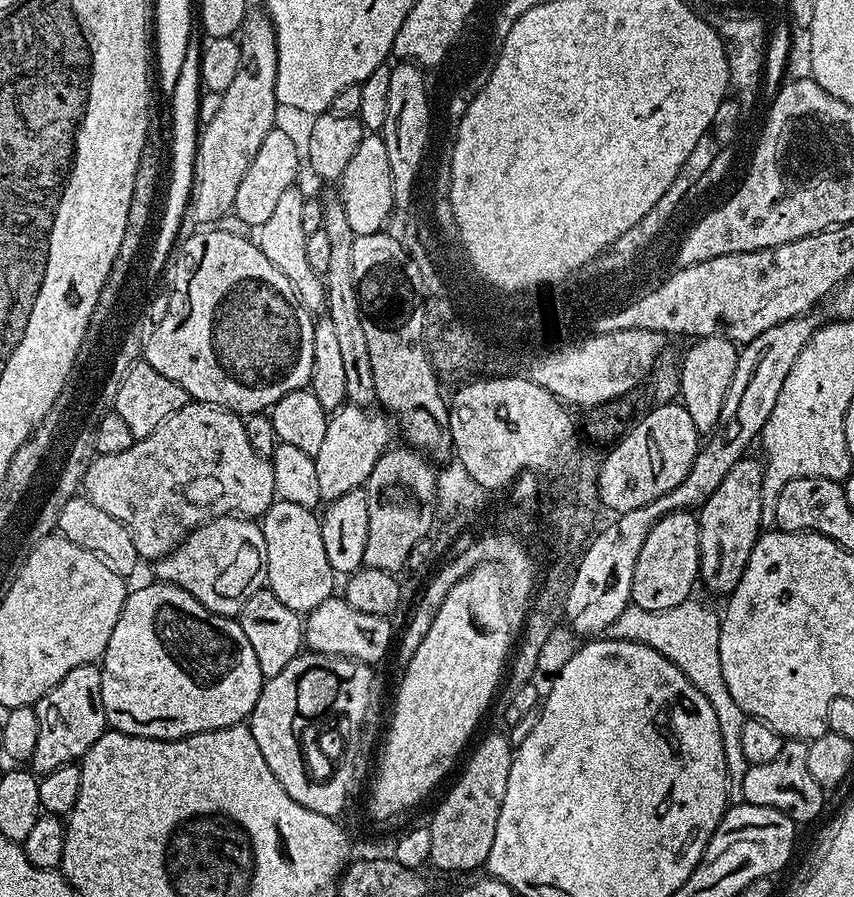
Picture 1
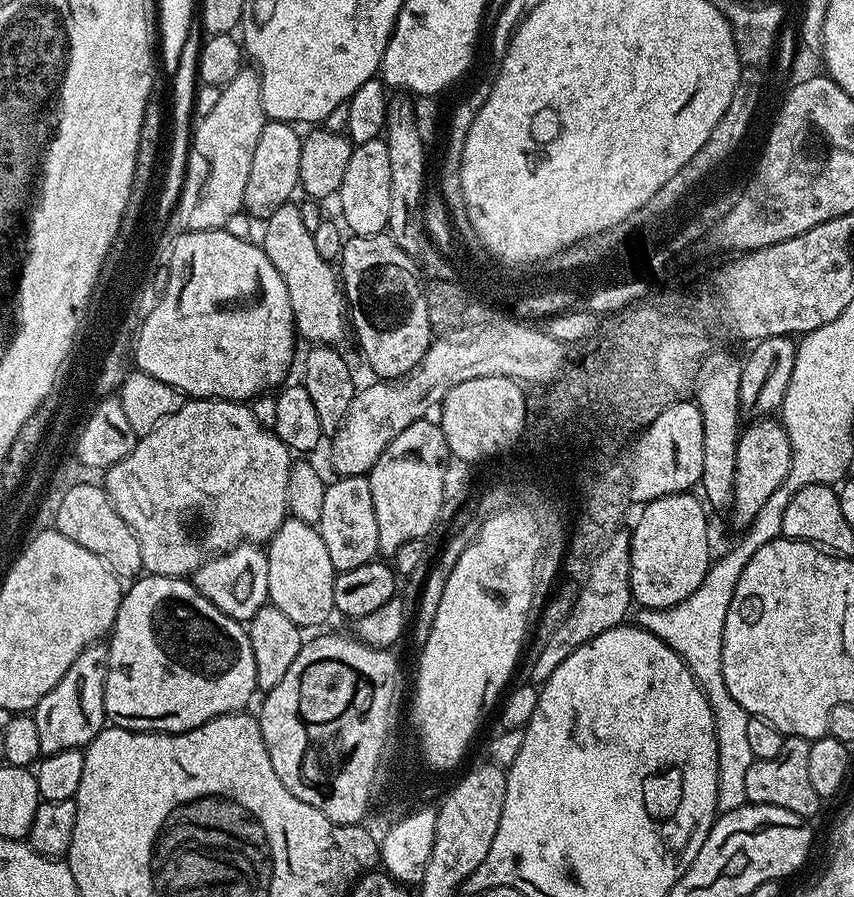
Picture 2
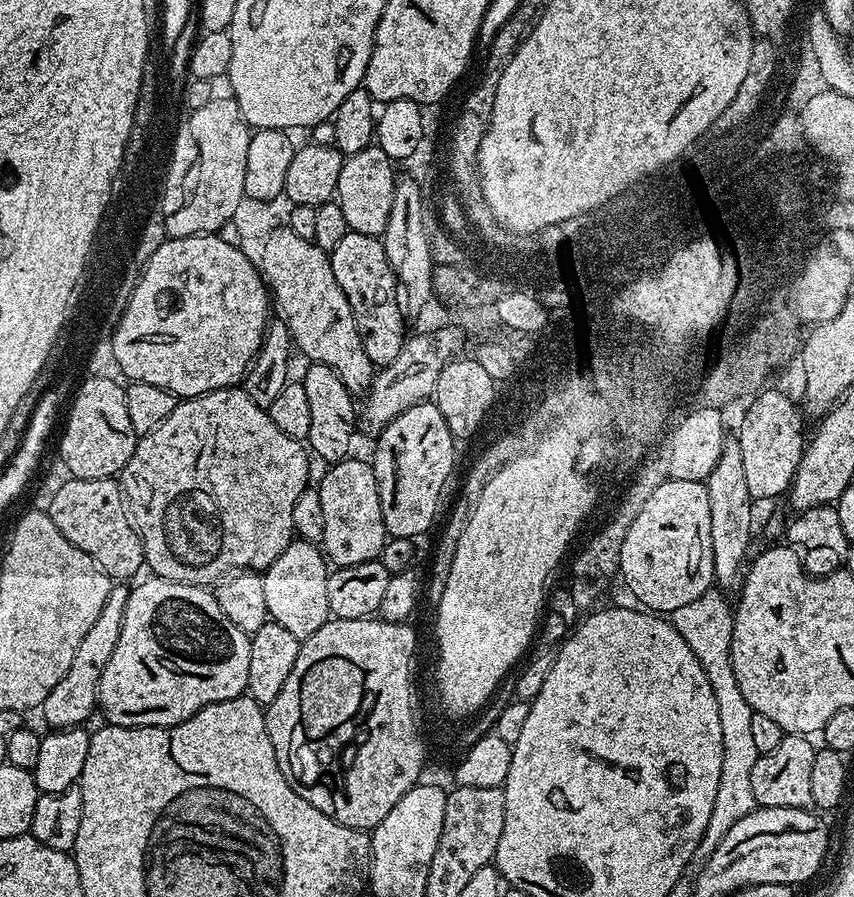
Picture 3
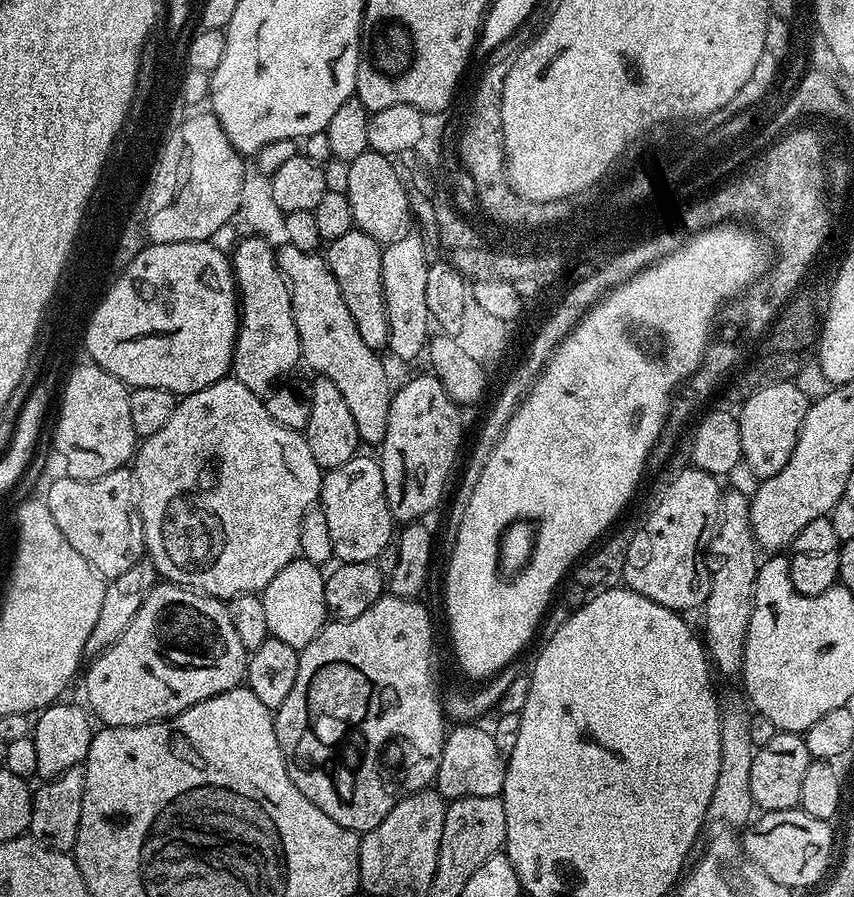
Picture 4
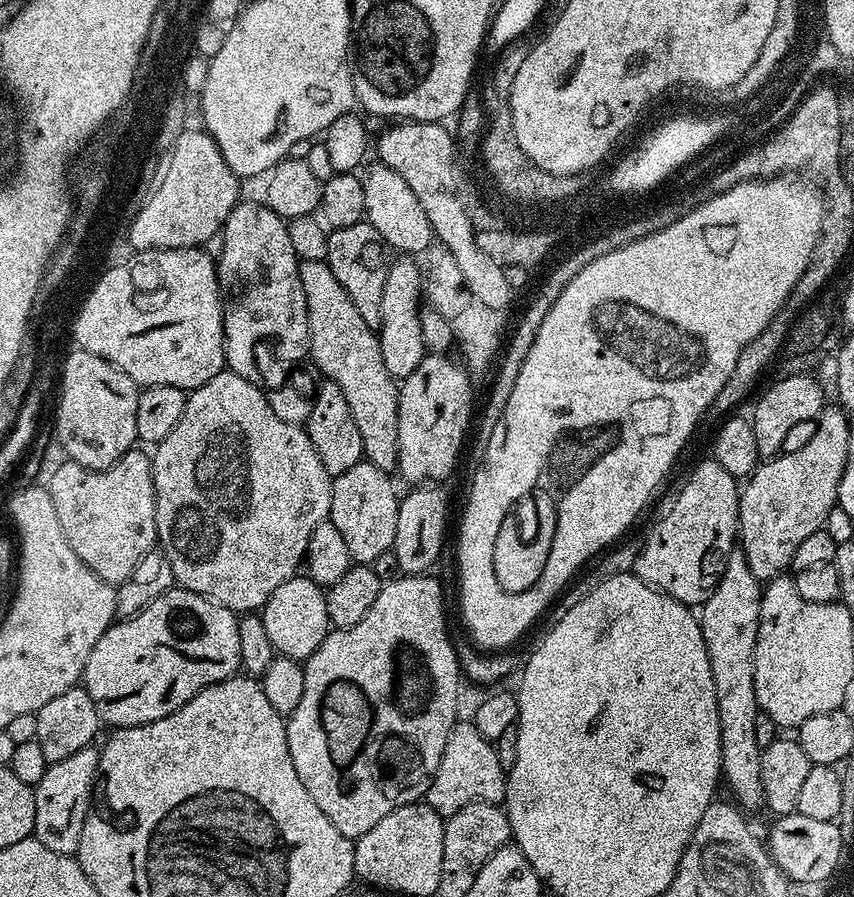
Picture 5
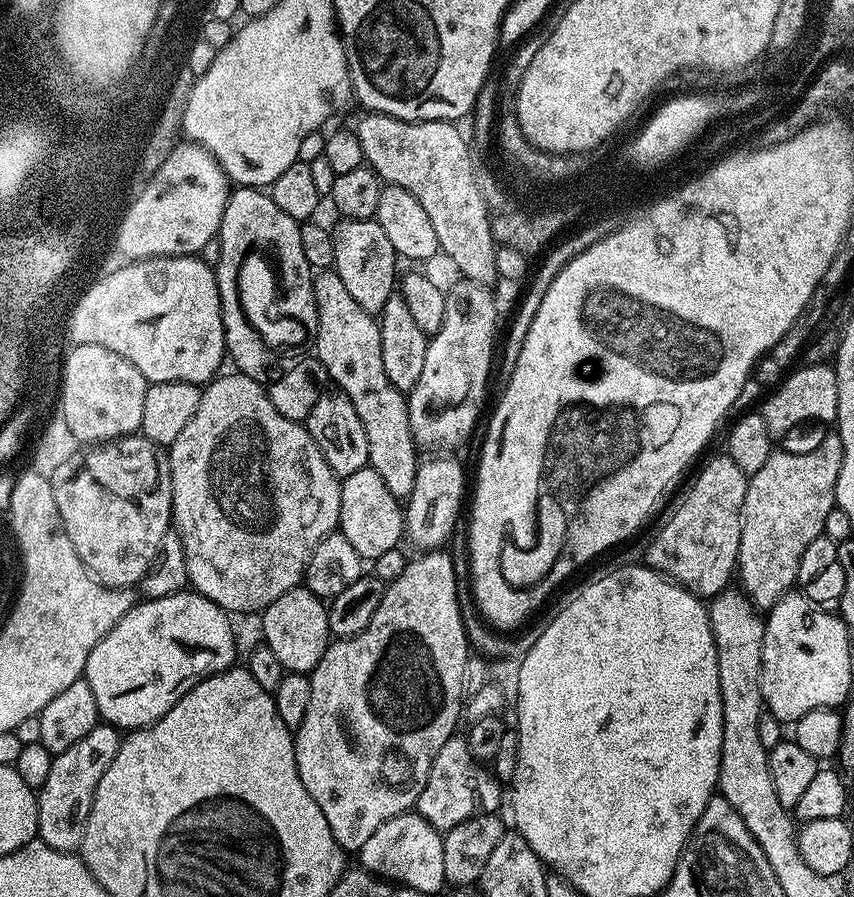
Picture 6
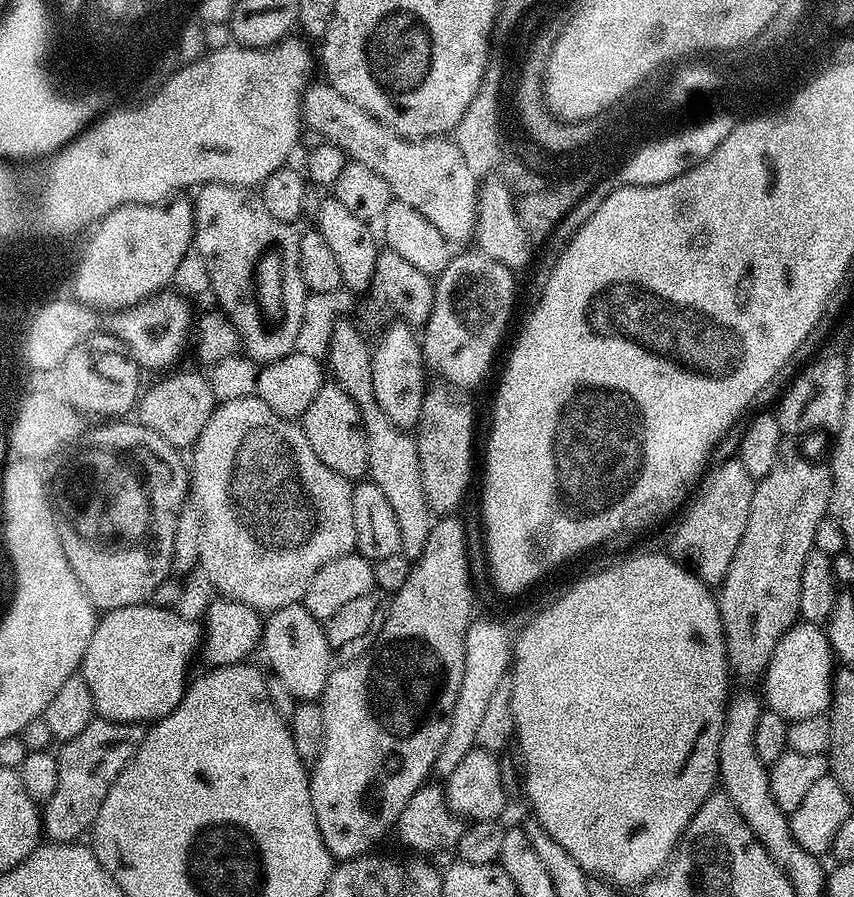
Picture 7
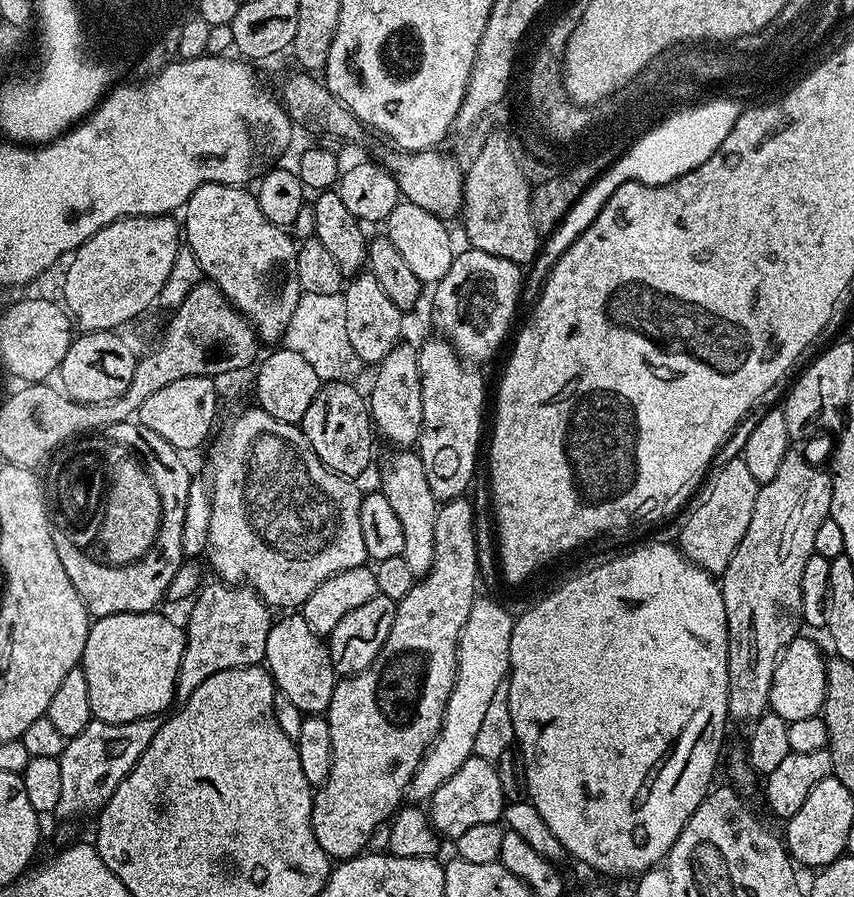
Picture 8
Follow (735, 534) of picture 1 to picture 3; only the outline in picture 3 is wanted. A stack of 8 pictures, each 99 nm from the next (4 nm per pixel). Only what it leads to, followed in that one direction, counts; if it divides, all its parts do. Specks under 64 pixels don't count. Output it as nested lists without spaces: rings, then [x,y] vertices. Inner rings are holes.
[[[765,387],[747,401],[748,409],[740,420],[738,433],[746,486],[756,502],[772,500],[775,496],[783,497],[787,493],[792,487],[792,479],[800,465],[806,443],[805,417],[797,401],[795,404],[786,393],[772,387]]]

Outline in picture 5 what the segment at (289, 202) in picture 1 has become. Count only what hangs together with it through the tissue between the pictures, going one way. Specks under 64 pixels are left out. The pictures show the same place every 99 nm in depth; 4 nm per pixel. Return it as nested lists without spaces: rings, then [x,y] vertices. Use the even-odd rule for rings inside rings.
[[[300,261],[300,277],[302,278],[302,290],[306,290],[306,310],[308,311],[308,329],[310,330],[310,338],[308,339],[308,350],[310,360],[313,360],[315,371],[321,377],[330,382],[334,382],[334,386],[338,386],[338,390],[342,390],[343,396],[346,398],[347,404],[350,406],[350,415],[354,417],[354,423],[358,426],[358,434],[362,434],[362,450],[364,451],[363,459],[369,464],[378,466],[378,470],[389,474],[397,471],[396,463],[398,462],[398,391],[397,381],[386,370],[386,362],[382,362],[382,350],[380,349],[380,337],[370,326],[366,326],[366,321],[362,319],[362,314],[358,314],[358,309],[354,307],[354,302],[350,302],[350,294],[346,294],[346,290],[342,290],[342,282],[338,282],[338,278],[334,278],[334,270],[330,270],[330,266],[325,261],[318,262]]]

